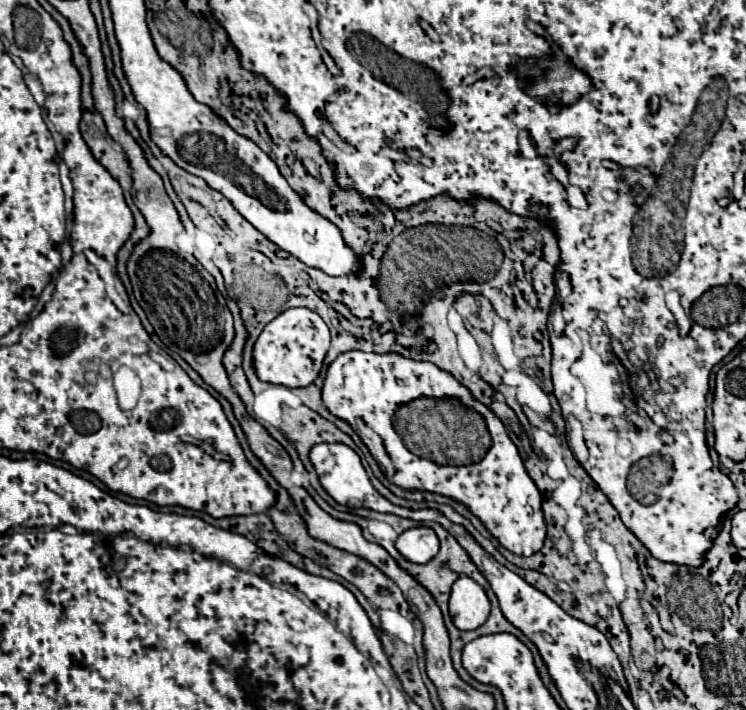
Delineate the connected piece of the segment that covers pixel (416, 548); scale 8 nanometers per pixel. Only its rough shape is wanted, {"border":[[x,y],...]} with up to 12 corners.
{"border":[[428,527],[398,535],[396,549],[410,563],[428,563],[438,537]]}

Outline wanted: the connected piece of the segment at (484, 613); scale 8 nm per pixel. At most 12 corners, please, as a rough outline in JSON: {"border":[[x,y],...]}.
{"border":[[476,581],[452,585],[448,609],[458,629],[488,619],[490,601]]}

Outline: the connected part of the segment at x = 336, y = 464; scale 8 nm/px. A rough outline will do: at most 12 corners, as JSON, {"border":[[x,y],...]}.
{"border":[[344,443],[308,453],[320,485],[340,505],[440,523],[470,555],[476,541],[434,509],[392,505]]}

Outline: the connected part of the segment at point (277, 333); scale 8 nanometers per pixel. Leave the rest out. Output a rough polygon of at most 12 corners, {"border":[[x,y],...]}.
{"border":[[310,309],[272,319],[252,347],[260,381],[304,387],[330,331]]}

